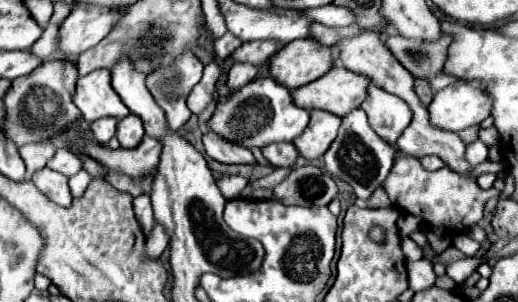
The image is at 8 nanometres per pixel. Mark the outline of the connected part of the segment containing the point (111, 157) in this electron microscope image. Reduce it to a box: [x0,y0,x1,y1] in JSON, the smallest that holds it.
[77,135,163,173]

